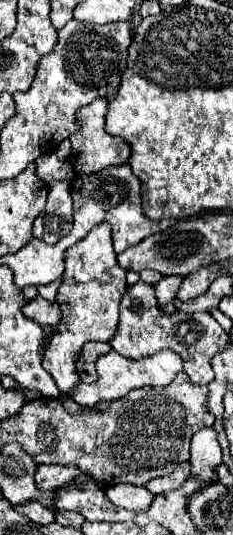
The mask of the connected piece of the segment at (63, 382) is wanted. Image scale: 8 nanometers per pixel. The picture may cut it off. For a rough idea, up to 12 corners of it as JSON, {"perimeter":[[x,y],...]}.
{"perimeter":[[105,221],[65,251],[43,357],[63,393],[83,343],[109,341],[125,271]]}

